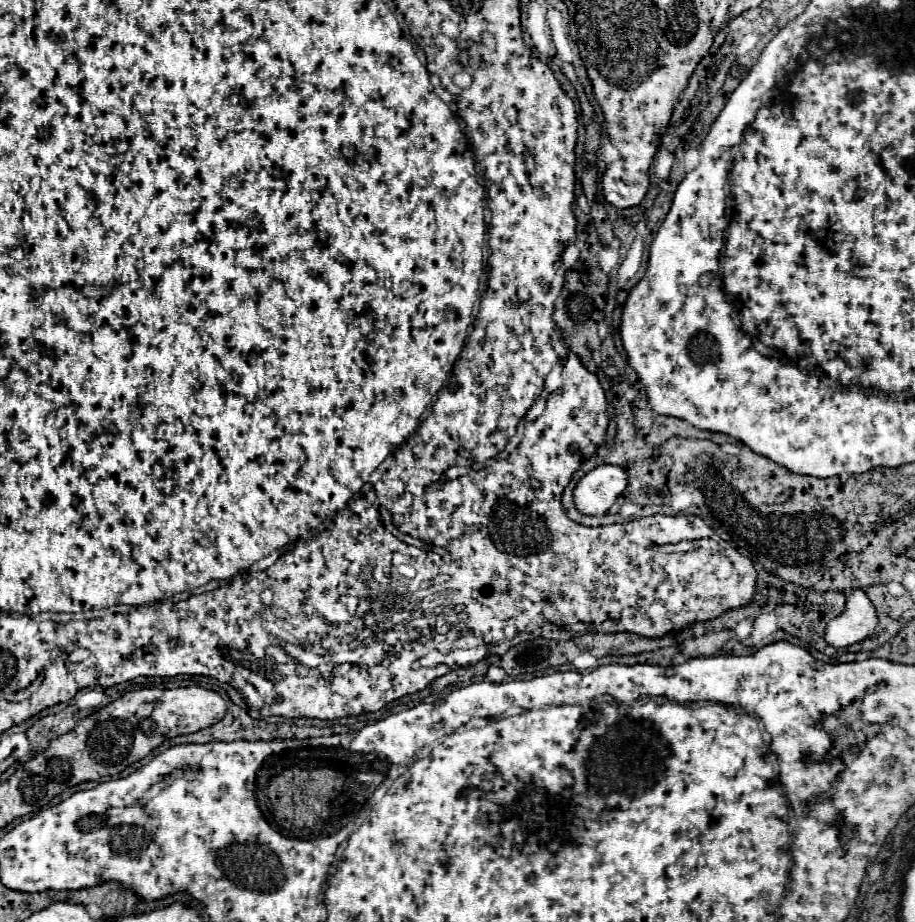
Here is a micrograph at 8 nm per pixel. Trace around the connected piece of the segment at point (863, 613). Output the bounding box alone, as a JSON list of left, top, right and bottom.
[825,589,877,647]

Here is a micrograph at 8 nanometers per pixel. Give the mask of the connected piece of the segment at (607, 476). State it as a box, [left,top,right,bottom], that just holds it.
[573,465,627,515]

